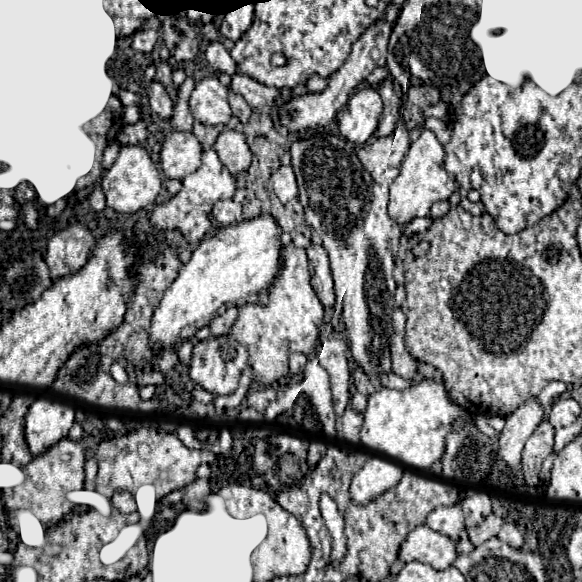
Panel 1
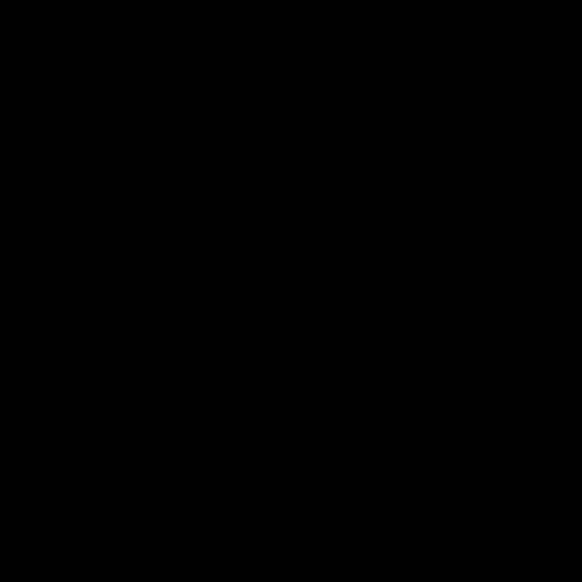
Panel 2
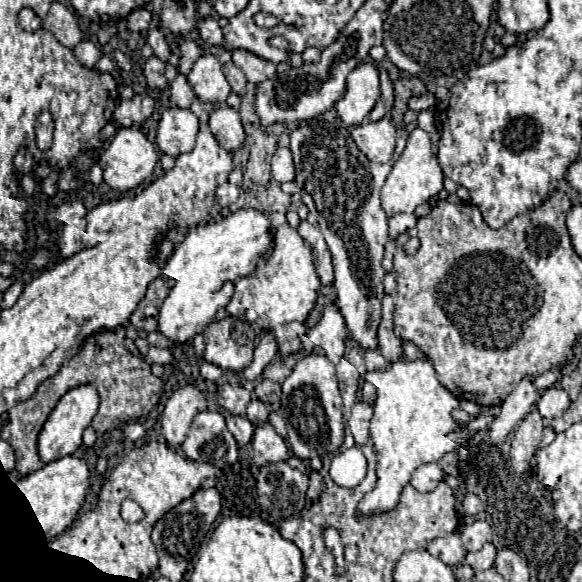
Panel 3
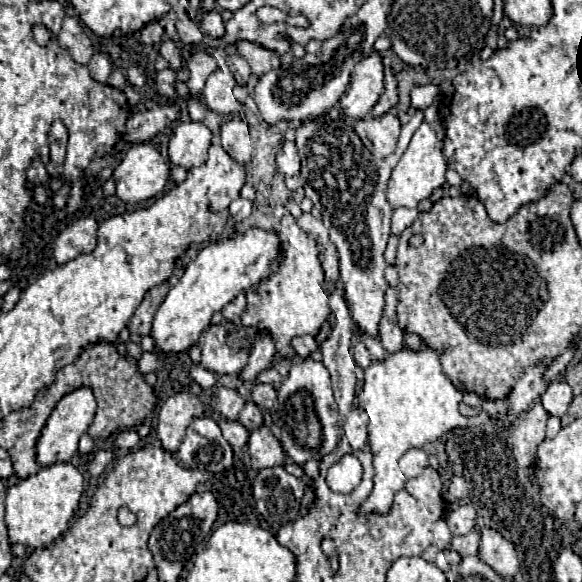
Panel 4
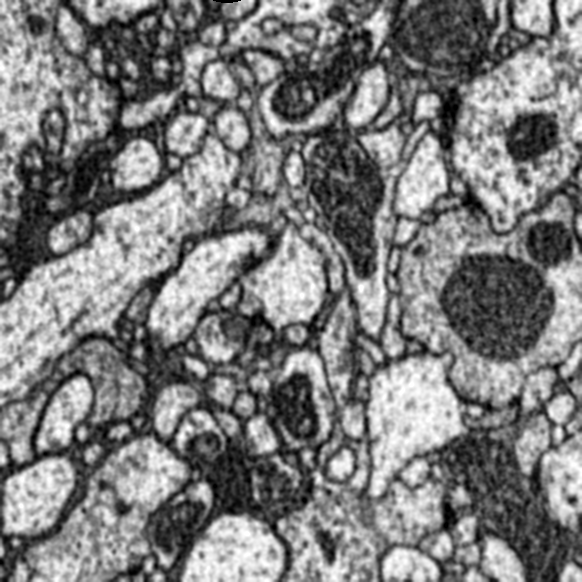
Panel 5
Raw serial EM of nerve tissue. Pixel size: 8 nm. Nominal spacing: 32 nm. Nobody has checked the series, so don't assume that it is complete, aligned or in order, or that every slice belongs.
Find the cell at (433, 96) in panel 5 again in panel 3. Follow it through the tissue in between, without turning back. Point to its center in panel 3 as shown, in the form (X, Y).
(428, 103)

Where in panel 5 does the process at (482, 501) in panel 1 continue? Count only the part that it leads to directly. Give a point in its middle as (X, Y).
(466, 530)

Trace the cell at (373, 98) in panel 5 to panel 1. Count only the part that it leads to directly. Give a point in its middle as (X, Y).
(358, 124)

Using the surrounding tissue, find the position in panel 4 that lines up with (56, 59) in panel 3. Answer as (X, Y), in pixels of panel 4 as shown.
(68, 73)

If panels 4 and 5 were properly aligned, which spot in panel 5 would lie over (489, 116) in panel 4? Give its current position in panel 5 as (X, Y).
(493, 126)

